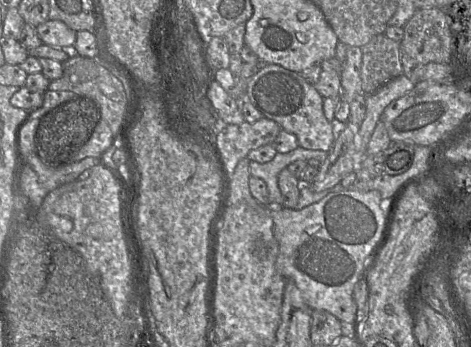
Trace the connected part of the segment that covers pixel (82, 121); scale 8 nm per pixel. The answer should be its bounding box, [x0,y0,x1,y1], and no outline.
[35,97,101,167]

